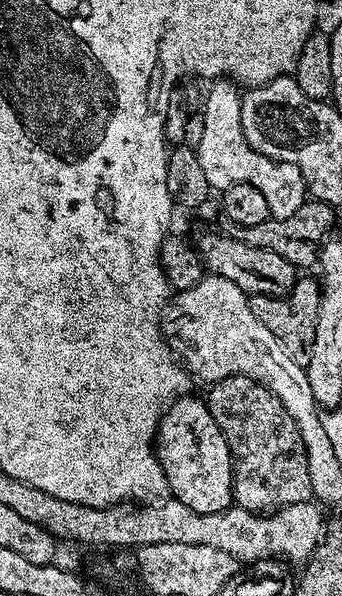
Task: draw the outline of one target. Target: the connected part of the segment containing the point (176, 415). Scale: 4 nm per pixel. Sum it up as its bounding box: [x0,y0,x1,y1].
[155,396,233,513]

